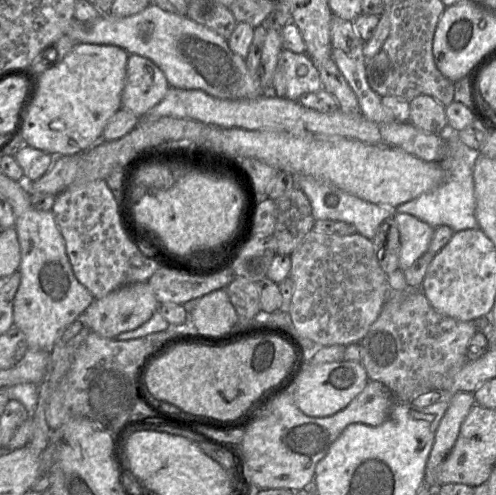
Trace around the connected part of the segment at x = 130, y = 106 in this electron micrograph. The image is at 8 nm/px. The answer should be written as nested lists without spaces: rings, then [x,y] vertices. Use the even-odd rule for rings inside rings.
[[[129,54],[121,108],[141,118],[166,95],[169,84],[164,73],[150,59]]]

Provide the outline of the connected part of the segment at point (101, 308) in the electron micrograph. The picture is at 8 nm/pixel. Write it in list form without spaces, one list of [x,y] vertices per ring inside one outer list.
[[[147,282],[128,284],[112,291],[101,299],[94,299],[78,317],[98,335],[115,339],[123,332],[132,331],[146,323],[158,310],[159,303]]]

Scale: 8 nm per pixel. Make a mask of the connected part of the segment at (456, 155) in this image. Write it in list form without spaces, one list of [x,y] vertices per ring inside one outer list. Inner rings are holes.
[[[449,124],[439,133],[447,143],[447,155],[440,162],[444,172],[444,182],[435,189],[419,197],[403,203],[395,208],[396,213],[405,213],[426,222],[433,228],[449,226],[455,232],[467,229],[478,229],[479,224],[475,217],[475,193],[473,171],[479,152],[467,147],[459,138],[459,131]]]

